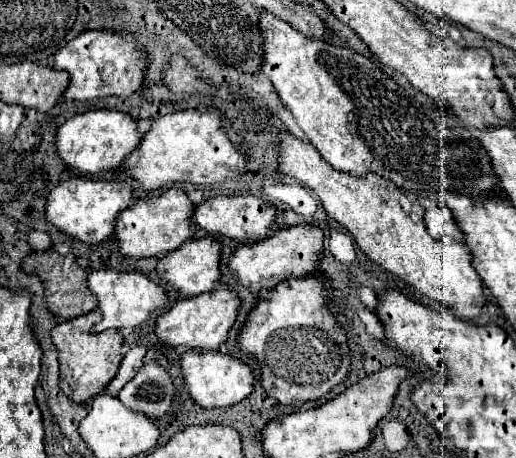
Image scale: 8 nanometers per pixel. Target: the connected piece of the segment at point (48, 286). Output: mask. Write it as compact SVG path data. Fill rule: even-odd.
M53 249L47 251L33 251L29 253L23 263L21 269L27 275L37 275L45 287L45 301L47 301L47 309L57 317L57 319L75 319L79 315L85 315L89 311L93 311L97 307L97 299L89 293L87 289L87 271L81 269L75 263L73 255L59 255Z

